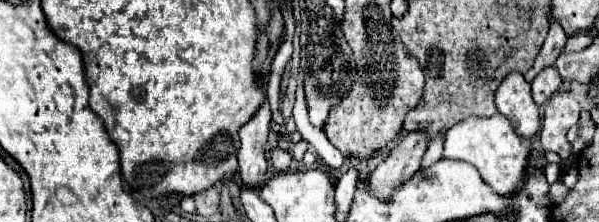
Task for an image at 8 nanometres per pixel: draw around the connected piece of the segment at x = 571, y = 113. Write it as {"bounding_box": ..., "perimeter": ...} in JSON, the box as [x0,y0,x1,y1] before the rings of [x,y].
{"bounding_box":[541,91,581,159],"perimeter":[[[559,91],[545,103],[541,145],[545,151],[555,151],[563,159],[571,157],[571,143],[565,139],[569,127],[577,125],[581,107],[571,91]]]}

